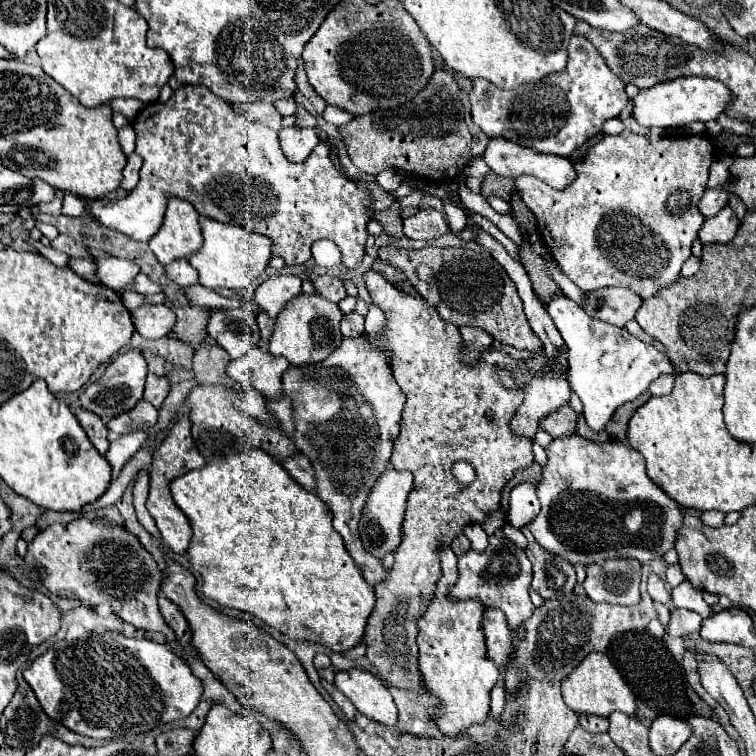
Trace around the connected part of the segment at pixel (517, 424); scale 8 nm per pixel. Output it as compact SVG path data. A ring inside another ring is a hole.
M562 346L562 352L550 360L550 368L524 386L524 400L510 422L516 434L534 438L540 418L568 402L572 390L564 376L566 354L566 346Z

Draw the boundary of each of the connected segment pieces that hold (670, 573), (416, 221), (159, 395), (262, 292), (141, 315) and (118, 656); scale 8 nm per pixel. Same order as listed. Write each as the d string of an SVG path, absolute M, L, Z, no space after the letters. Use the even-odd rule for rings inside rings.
M678 564L668 566L668 570L666 570L666 582L668 582L672 588L678 586L680 582L684 582L684 574L682 574L682 570L680 570Z
M424 208L416 216L404 220L404 234L414 240L434 240L448 232L444 214L434 208Z
M148 374L146 380L146 390L144 390L144 400L148 400L154 408L160 408L164 398L170 392L170 382L164 376L156 376L156 374Z
M274 276L262 282L256 288L254 302L270 316L276 318L288 300L292 300L296 294L300 294L302 280L298 276Z
M156 304L138 306L132 312L132 320L136 330L148 340L168 336L176 326L176 314L168 306L156 306Z
M92 634L84 640L60 640L38 656L26 670L26 682L32 686L44 712L62 722L66 728L92 736L92 738L114 738L122 734L140 734L152 728L164 726L172 720L190 716L202 696L202 682L192 674L190 666L174 656L168 644L160 644L148 638L126 638L118 634Z

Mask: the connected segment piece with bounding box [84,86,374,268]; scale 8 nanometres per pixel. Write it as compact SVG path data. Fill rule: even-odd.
M182 86L174 92L174 96L168 100L168 102L154 102L154 104L148 104L144 106L138 116L134 118L134 130L136 130L136 152L144 158L144 164L140 168L140 182L136 184L136 188L122 200L86 200L86 210L84 214L92 220L96 220L100 226L106 226L110 230L116 230L116 232L122 232L134 240L144 240L148 242L160 228L162 224L162 218L164 218L164 210L166 210L166 198L168 196L178 196L182 200L188 200L200 214L204 216L210 216L214 220L220 220L220 222L228 222L228 224L238 224L238 226L244 226L252 232L258 232L258 234L264 234L272 240L272 254L274 256L280 256L286 260L286 264L304 264L312 258L312 244L316 240L332 240L340 252L342 252L342 264L348 266L348 268L356 268L360 262L362 262L362 256L364 256L364 246L366 246L366 238L368 238L368 230L366 230L366 224L370 220L370 214L372 214L372 202L374 202L374 196L370 194L370 190L362 188L358 182L350 180L342 170L340 166L336 164L336 146L332 140L324 140L320 142L312 154L306 158L306 162L302 164L294 164L290 162L284 154L282 154L282 148L280 148L280 142L278 142L278 134L262 124L256 124L252 122L248 116L242 116L238 112L234 112L222 98L214 96L206 86Z

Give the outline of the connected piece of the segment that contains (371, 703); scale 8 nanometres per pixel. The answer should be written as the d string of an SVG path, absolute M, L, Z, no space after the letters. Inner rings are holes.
M360 668L344 670L336 674L334 684L366 718L386 726L394 726L398 722L398 710L392 694L372 672Z

